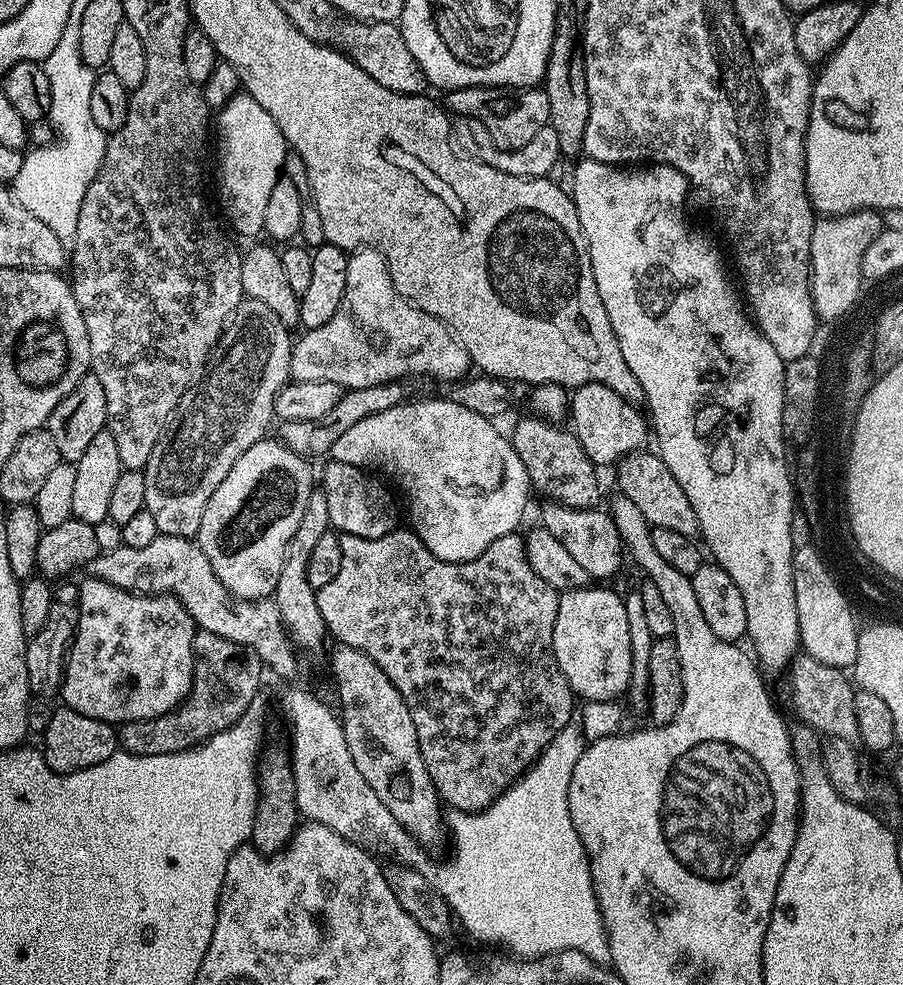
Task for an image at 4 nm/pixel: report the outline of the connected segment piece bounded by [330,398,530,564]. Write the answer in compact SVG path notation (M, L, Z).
M444 398L444 400L416 400L413 404L405 402L394 406L390 410L382 410L382 414L370 414L370 418L362 418L362 422L357 422L350 430L346 430L346 434L339 436L338 442L334 442L330 456L331 459L346 462L350 466L358 466L365 470L375 470L377 473L385 472L385 474L380 473L385 477L400 476L400 484L404 487L405 494L412 499L408 504L408 508L412 511L413 525L411 524L411 527L414 529L417 538L428 547L430 554L434 554L446 562L461 564L467 560L478 558L478 554L482 554L486 550L486 546L490 546L490 542L494 542L503 536L513 535L519 529L516 527L519 526L520 519L523 518L524 511L528 508L530 485L526 474L526 466L522 466L522 458L518 458L511 439L505 433L503 436L492 424L495 423L489 417L474 414L474 410L466 410L466 406L454 402L451 398Z

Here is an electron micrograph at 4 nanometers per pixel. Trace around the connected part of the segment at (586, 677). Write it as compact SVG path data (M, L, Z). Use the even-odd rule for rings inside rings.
M608 586L594 587L560 593L558 618L554 618L552 631L554 658L581 701L619 701L632 683L630 622L626 622L626 606L621 593L611 592Z

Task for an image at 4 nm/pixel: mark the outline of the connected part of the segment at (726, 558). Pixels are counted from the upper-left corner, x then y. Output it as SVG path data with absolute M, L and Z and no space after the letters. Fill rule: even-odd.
M584 158L584 159L581 159L581 160L580 160L580 161L579 161L579 163L580 163L580 162L581 162L581 164L580 164L580 165L578 165L578 166L577 166L577 168L576 168L576 169L574 169L574 170L573 170L573 172L572 172L572 188L571 188L571 187L570 187L570 195L571 195L571 197L572 197L572 201L573 201L573 202L574 202L574 206L575 206L575 207L576 207L576 213L577 213L577 214L578 214L578 222L579 222L579 223L580 223L580 225L581 225L581 226L582 226L582 230L583 230L583 231L584 231L584 236L585 236L585 237L586 237L586 238L587 238L587 239L588 239L588 253L589 253L589 254L590 254L590 262L591 262L591 263L592 263L592 269L593 269L593 270L594 270L594 282L595 282L595 283L596 283L596 285L597 285L597 286L598 286L598 294L599 294L599 295L600 295L600 297L601 297L601 298L602 298L602 306L606 306L606 314L610 314L610 326L614 326L614 334L615 334L615 335L616 335L616 337L617 337L617 338L618 338L618 346L619 346L619 347L620 347L620 349L621 349L621 350L622 350L622 358L626 358L626 366L630 366L630 370L631 370L631 371L632 371L632 373L633 373L633 374L634 374L634 378L638 378L638 382L639 382L639 383L640 383L640 385L641 385L641 386L642 386L642 390L643 390L643 391L644 391L644 400L645 400L645 401L646 401L646 405L647 405L647 404L648 404L648 408L649 408L649 409L648 409L648 408L647 408L647 411L648 411L648 412L649 412L649 413L650 413L650 424L651 424L651 427L652 427L652 430L653 430L653 433L654 433L654 438L655 438L655 440L656 440L656 438L657 438L657 440L658 440L658 446L656 446L656 448L657 448L657 451L658 451L658 454L659 454L659 455L660 455L660 456L661 456L661 457L662 457L662 458L663 458L663 461L664 461L664 462L666 462L666 464L667 464L667 468L668 468L668 469L669 469L669 470L670 470L670 472L671 472L671 473L672 473L672 474L674 474L674 478L676 478L676 479L677 479L677 480L678 480L678 484L679 484L679 485L680 485L680 486L682 486L682 490L683 490L683 493L684 493L684 494L686 494L686 496L687 496L687 500L688 500L688 501L689 501L689 502L690 502L690 504L691 504L691 505L692 505L692 506L693 506L693 507L694 507L694 512L695 512L695 513L696 513L696 514L697 514L697 516L698 516L698 522L699 522L699 528L700 528L700 536L701 536L701 539L702 539L702 540L703 540L703 543L704 543L704 544L705 544L705 547L706 547L706 548L707 548L707 546L708 546L708 548L709 548L709 549L708 549L708 548L707 548L707 551L708 551L708 552L709 552L709 555L710 555L710 556L711 556L711 554L712 554L712 555L713 555L713 556L711 556L711 557L712 557L712 558L713 558L713 559L714 559L714 560L715 560L715 563L717 563L717 564L718 564L718 565L719 565L719 566L720 566L720 568L721 568L721 569L722 569L722 570L726 570L726 574L730 574L730 578L734 578L734 582L735 582L735 583L736 583L736 585L737 585L737 586L738 586L738 590L742 590L742 602L746 602L746 622L747 622L747 623L748 623L748 631L747 631L747 633L746 633L746 636L747 636L747 639L748 639L748 640L749 640L749 641L750 641L750 640L751 640L751 639L752 639L752 648L753 648L753 649L752 649L752 648L751 648L751 651L752 651L752 652L753 652L753 653L754 653L754 656L755 656L755 659L756 659L756 660L757 660L757 661L758 661L758 664L759 664L759 667L760 667L760 668L761 668L761 669L763 669L763 671L764 671L764 672L765 672L765 673L768 673L768 672L780 672L780 671L781 671L781 672L780 672L780 673L783 673L783 672L784 672L784 671L785 671L785 669L787 669L787 668L788 668L788 667L789 667L789 665L791 665L791 663L792 663L792 661L793 661L793 660L795 660L795 659L796 659L796 657L797 657L797 655L798 655L798 653L799 653L799 652L800 652L800 651L801 651L801 647L800 647L800 631L799 631L799 630L798 630L798 606L797 606L797 605L796 605L796 603L795 603L795 602L794 602L794 570L793 570L793 569L792 569L792 553L793 553L793 551L794 551L794 543L793 543L793 544L792 544L792 506L793 506L793 510L794 510L794 483L793 483L793 473L792 473L792 472L791 472L791 471L790 471L790 460L789 460L789 457L788 457L788 456L787 456L787 455L786 455L786 449L785 449L785 447L784 447L784 437L785 437L785 435L786 435L786 433L785 433L785 426L784 426L784 425L783 425L783 424L782 424L782 406L783 406L783 405L784 405L784 400L783 400L783 392L784 392L784 377L785 377L785 375L786 375L786 361L784 361L784 360L783 360L783 358L781 358L781 357L780 357L780 355L779 355L779 354L778 354L778 350L774 350L774 346L770 346L770 342L769 342L769 341L768 341L768 340L767 340L767 338L765 338L765 336L763 336L763 334L761 334L761 332L760 332L760 329L759 329L759 328L757 328L757 327L756 327L756 325L755 325L755 323L754 323L754 321L753 321L753 319L752 319L752 317L751 317L751 315L749 315L749 313L748 313L748 312L747 312L747 311L746 311L746 308L745 308L745 305L744 305L744 304L743 304L743 303L742 303L742 300L741 300L741 297L740 297L740 296L739 296L739 295L738 295L738 292L737 292L737 296L738 296L738 297L736 297L736 292L735 292L735 290L734 290L734 289L732 289L732 284L731 284L731 282L730 282L730 281L728 281L728 276L727 276L727 274L726 274L726 273L724 273L724 264L723 264L723 262L722 262L722 261L720 261L720 252L719 252L719 250L718 250L718 249L716 249L716 248L715 248L715 246L714 246L714 245L712 245L712 244L711 244L711 242L710 242L710 241L708 241L708 240L707 240L707 238L706 238L706 237L704 237L704 236L703 236L703 234L702 234L702 233L700 233L700 232L695 232L695 230L694 230L694 229L692 229L692 228L691 228L691 226L690 226L690 225L688 225L688 216L687 216L687 214L686 214L686 213L684 213L684 199L686 199L686 198L687 198L687 199L689 199L689 196L690 196L690 189L689 189L689 187L688 187L688 180L687 180L687 178L686 178L686 177L684 177L684 175L683 175L683 174L681 174L681 172L679 172L679 171L678 171L678 170L674 170L674 169L673 169L673 168L672 168L672 167L670 167L670 166L669 166L669 165L668 165L668 164L653 164L653 163L649 163L649 164L648 164L648 165L647 165L647 166L617 166L617 165L615 165L615 164L603 164L603 163L602 163L602 162L598 162L598 161L597 161L597 160L590 160L590 159L587 159L587 158Z

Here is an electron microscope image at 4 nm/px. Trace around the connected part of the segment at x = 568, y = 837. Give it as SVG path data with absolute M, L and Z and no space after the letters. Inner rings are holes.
M573 714L570 718L570 722L566 722L566 726L562 726L562 730L555 736L554 739L546 746L546 750L539 756L532 765L531 768L528 769L527 772L524 773L520 779L515 780L514 783L505 790L494 803L490 806L486 806L482 809L481 812L459 812L457 810L452 810L447 813L446 816L446 828L450 833L450 840L452 836L452 857L449 858L445 864L440 864L436 868L436 873L431 873L430 879L436 889L437 892L440 893L440 896L443 900L448 903L449 908L452 910L453 917L457 921L460 920L464 923L464 928L469 932L470 935L473 936L476 940L485 940L488 944L505 944L507 951L511 953L513 957L519 958L521 960L535 960L537 956L549 956L550 954L554 954L555 952L565 952L566 950L570 950L573 948L574 950L578 950L582 954L586 954L589 956L595 964L603 964L607 965L609 961L612 959L612 955L610 954L610 946L608 945L608 935L606 934L606 930L604 929L604 919L602 918L602 914L600 913L600 907L598 906L598 898L594 894L594 886L592 885L592 867L588 864L588 855L586 854L586 850L582 846L582 842L578 838L578 830L574 830L574 822L570 822L570 806L568 805L568 791L570 790L570 774L574 774L574 766L578 762L578 758L582 758L582 754L584 753L586 747L586 741L583 734L583 728L580 725L580 717L579 715Z

